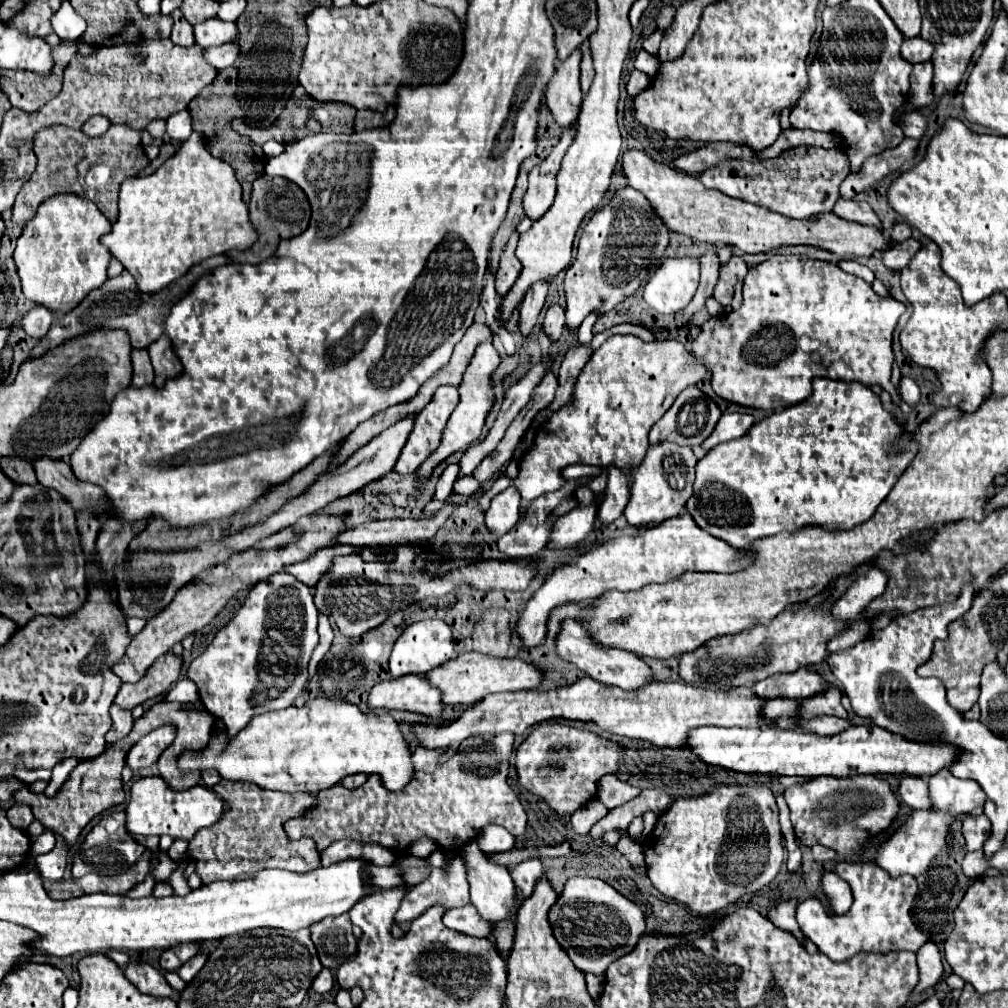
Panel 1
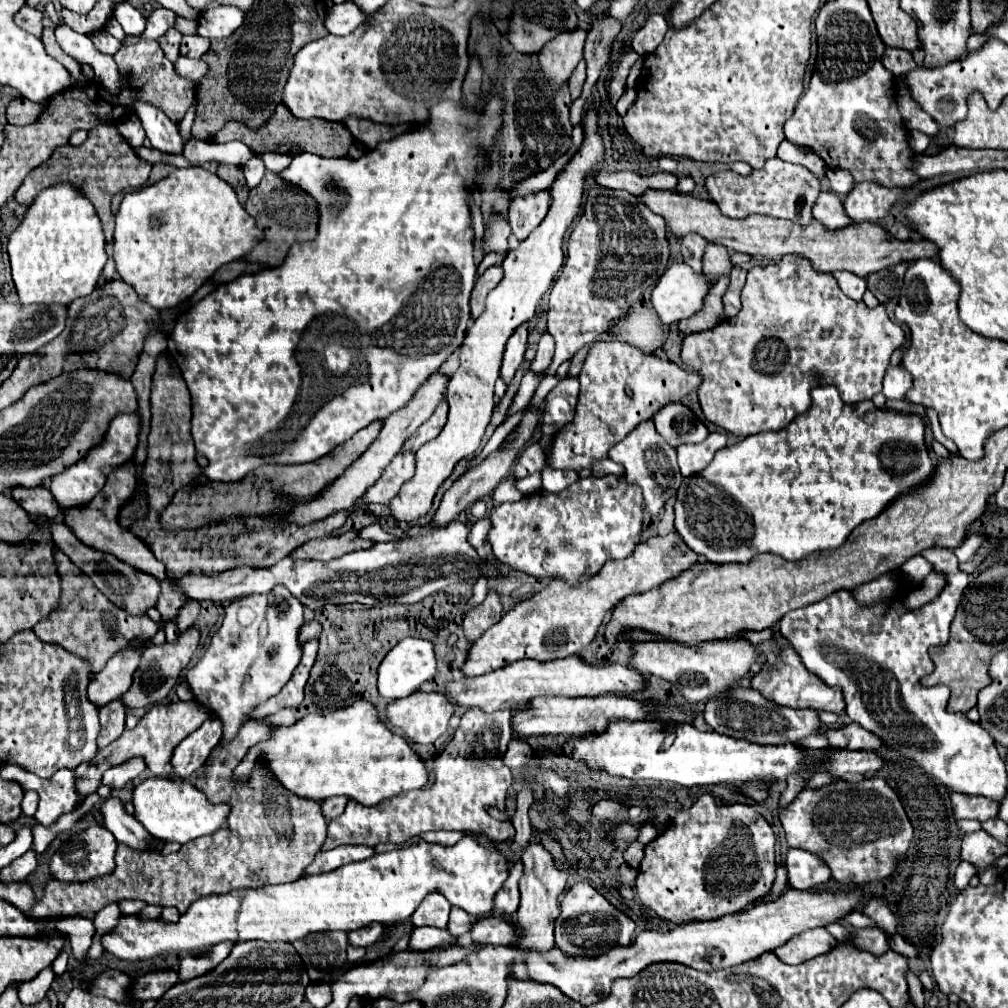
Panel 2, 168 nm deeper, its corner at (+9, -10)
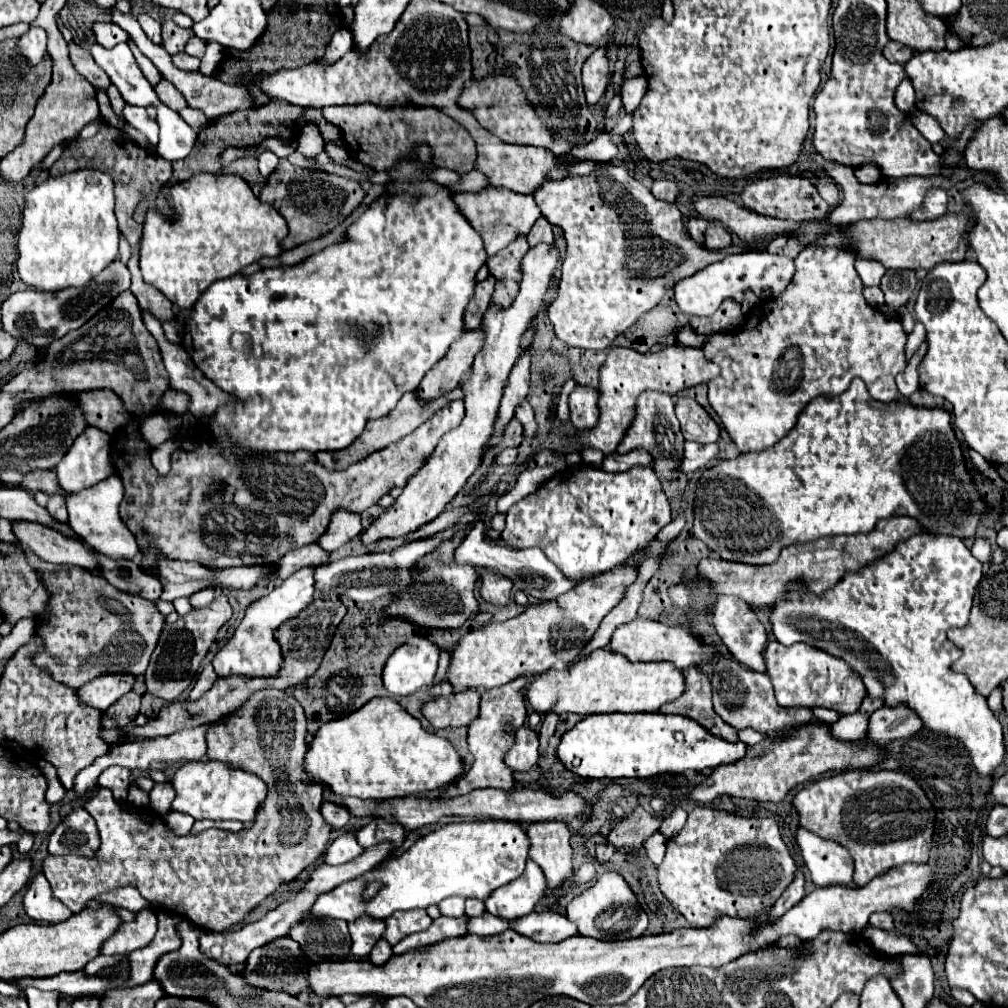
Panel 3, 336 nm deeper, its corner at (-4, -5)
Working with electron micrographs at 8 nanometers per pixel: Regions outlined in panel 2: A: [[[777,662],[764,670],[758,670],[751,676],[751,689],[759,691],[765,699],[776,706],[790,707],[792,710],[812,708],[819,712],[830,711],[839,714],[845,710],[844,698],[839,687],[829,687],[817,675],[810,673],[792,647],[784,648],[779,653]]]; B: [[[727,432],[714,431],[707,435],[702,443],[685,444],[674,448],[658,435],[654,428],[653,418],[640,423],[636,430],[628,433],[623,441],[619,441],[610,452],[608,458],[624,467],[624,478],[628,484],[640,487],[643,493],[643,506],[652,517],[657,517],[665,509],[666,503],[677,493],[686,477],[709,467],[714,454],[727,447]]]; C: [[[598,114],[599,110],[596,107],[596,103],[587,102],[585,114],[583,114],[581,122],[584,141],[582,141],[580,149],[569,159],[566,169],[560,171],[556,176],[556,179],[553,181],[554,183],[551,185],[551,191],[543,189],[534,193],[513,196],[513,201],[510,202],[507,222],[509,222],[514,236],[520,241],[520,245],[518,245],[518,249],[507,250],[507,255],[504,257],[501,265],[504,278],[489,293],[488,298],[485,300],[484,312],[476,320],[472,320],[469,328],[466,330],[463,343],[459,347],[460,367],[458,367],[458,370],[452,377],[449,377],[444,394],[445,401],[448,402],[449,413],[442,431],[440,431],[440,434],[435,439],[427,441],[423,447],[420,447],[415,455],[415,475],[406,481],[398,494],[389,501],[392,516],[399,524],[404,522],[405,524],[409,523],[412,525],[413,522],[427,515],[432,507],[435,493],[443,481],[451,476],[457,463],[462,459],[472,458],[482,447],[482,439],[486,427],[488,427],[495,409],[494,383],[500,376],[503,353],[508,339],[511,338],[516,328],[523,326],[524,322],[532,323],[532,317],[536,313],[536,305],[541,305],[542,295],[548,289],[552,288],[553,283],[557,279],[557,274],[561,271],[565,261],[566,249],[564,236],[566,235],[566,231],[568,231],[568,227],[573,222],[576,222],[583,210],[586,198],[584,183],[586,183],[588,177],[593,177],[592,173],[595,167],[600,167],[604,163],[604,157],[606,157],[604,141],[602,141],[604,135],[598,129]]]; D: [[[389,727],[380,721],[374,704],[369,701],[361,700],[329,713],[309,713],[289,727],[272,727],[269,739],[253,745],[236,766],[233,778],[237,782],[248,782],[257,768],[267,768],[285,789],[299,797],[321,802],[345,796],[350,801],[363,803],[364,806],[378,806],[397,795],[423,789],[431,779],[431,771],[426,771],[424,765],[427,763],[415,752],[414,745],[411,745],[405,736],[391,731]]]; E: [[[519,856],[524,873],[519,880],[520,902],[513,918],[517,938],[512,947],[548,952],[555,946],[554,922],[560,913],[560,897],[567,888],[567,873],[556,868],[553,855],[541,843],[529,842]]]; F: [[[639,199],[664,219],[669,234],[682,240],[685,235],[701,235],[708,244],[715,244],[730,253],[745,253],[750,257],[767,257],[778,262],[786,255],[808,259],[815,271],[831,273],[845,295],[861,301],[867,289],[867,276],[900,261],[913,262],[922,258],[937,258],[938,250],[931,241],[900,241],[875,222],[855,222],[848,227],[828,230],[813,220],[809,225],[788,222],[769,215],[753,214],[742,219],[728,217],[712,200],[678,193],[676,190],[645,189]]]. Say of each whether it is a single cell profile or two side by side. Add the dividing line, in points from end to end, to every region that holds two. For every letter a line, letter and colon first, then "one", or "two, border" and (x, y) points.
A: one
B: two, border (676, 448), (677, 465), (684, 478)
C: two, border (551, 191), (547, 213), (527, 236), (520, 241)
D: one
E: one
F: two, border (831, 274), (835, 270), (843, 269), (849, 270), (853, 274), (857, 274), (865, 279)

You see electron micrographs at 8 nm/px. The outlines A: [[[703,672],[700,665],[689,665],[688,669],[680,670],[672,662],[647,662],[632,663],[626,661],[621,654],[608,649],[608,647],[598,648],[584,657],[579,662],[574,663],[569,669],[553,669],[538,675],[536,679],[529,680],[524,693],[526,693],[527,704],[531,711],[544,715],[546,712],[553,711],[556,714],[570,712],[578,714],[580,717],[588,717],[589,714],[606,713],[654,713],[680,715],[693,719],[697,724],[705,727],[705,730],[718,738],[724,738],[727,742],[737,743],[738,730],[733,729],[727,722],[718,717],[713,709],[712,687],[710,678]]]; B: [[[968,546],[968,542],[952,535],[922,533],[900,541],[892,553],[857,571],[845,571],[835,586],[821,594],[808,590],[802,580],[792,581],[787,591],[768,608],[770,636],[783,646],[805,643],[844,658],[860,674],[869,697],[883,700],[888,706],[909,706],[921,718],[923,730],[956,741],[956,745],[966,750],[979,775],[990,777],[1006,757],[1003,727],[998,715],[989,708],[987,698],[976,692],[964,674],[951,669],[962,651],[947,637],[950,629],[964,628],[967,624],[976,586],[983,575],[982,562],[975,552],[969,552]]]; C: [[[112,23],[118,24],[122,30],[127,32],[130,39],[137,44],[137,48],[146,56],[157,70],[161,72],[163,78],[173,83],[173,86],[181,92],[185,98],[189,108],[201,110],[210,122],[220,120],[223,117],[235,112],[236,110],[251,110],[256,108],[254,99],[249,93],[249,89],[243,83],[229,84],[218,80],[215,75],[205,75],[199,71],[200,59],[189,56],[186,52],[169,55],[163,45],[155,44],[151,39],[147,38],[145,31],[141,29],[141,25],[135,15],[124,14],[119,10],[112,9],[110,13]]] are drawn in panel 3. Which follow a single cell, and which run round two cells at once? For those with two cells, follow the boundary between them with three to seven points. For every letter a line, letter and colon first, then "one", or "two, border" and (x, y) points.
A: two, border (682, 670), (685, 681), (684, 692), (672, 701), (666, 702), (659, 710)
B: one
C: two, border (171, 55), (171, 61), (180, 69), (198, 71)

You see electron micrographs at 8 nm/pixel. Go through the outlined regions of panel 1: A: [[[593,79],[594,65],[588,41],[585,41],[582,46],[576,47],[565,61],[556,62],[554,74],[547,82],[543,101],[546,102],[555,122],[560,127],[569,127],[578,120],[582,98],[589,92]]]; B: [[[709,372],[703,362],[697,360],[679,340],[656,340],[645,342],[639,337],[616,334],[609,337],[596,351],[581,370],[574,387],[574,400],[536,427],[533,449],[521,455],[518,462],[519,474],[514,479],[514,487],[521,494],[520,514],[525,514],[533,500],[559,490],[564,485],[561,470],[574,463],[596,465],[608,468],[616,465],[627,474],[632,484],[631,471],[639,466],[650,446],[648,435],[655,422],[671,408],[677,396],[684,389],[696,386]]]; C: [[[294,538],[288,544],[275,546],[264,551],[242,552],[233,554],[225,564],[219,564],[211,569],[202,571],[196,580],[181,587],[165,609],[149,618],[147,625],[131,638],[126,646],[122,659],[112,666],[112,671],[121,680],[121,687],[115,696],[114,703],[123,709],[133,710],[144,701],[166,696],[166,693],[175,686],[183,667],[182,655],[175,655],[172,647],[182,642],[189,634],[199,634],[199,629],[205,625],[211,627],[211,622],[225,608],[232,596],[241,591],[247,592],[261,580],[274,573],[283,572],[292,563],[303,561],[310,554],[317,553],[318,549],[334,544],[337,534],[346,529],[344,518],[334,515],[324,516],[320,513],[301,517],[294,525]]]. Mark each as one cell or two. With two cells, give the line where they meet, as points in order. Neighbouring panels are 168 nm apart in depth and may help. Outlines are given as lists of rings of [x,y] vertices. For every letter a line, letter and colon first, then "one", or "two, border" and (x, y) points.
A: two, border (581, 46), (579, 85), (583, 94)
B: one
C: two, border (171, 651), (161, 654), (141, 678), (135, 682), (122, 684)

